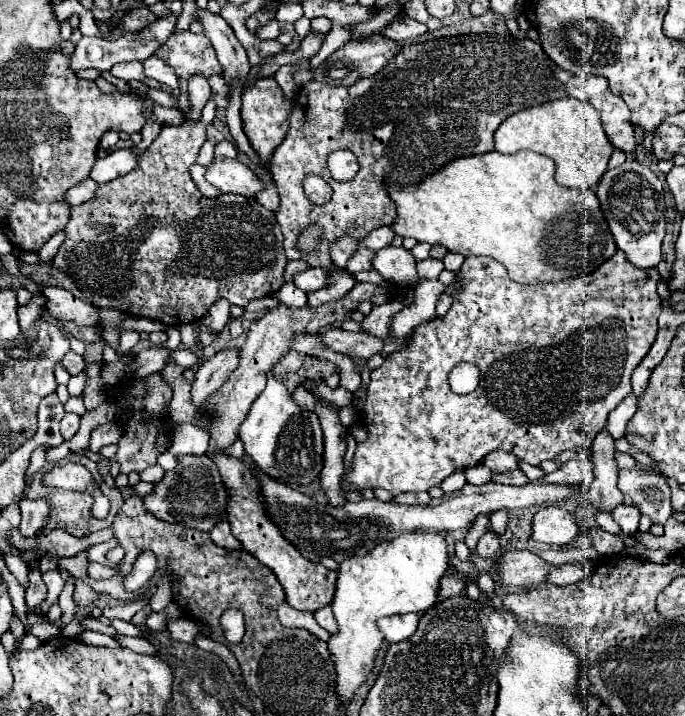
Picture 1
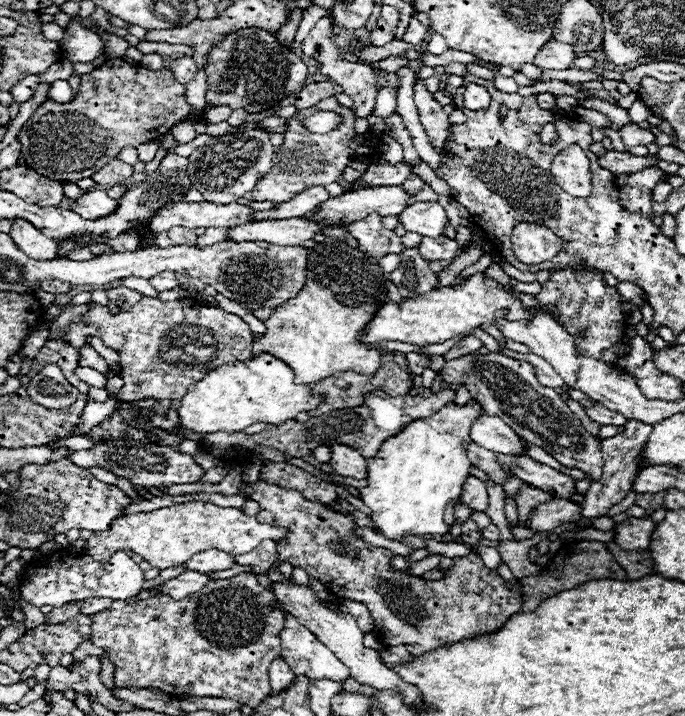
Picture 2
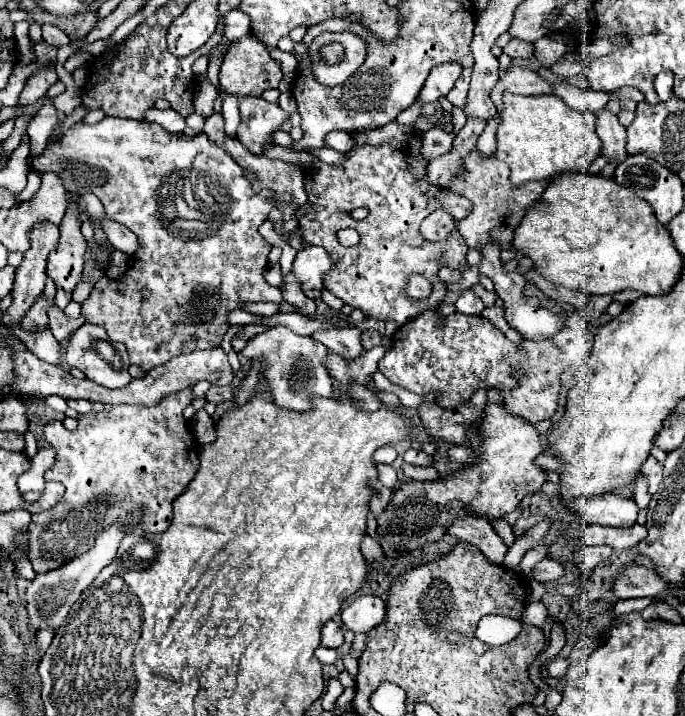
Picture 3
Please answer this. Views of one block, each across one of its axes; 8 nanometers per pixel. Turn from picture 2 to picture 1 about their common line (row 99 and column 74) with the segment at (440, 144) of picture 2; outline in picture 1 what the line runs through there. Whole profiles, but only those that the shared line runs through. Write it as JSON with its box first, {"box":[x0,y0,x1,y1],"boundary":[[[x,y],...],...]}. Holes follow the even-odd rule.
{"box":[60,414,80,440],"boundary":[[[64,414],[64,418],[60,420],[60,432],[62,432],[62,436],[66,440],[70,440],[76,434],[78,424],[80,424],[80,416],[76,416],[76,414]]]}

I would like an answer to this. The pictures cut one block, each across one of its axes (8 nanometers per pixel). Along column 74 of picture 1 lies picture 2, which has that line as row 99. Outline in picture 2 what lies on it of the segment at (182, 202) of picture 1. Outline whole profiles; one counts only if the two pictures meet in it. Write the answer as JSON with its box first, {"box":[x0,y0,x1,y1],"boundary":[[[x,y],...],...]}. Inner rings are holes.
{"box":[204,28,308,114],"boundary":[[[240,28],[228,34],[220,44],[212,46],[204,70],[208,76],[206,102],[212,106],[230,106],[232,110],[252,106],[244,108],[250,114],[270,110],[268,106],[298,92],[308,78],[306,62],[262,28]]]}

